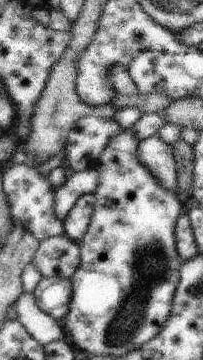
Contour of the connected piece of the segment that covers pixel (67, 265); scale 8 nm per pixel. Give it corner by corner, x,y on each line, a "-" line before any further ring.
65,234
42,241
31,262
43,277
70,279
81,261
80,245

